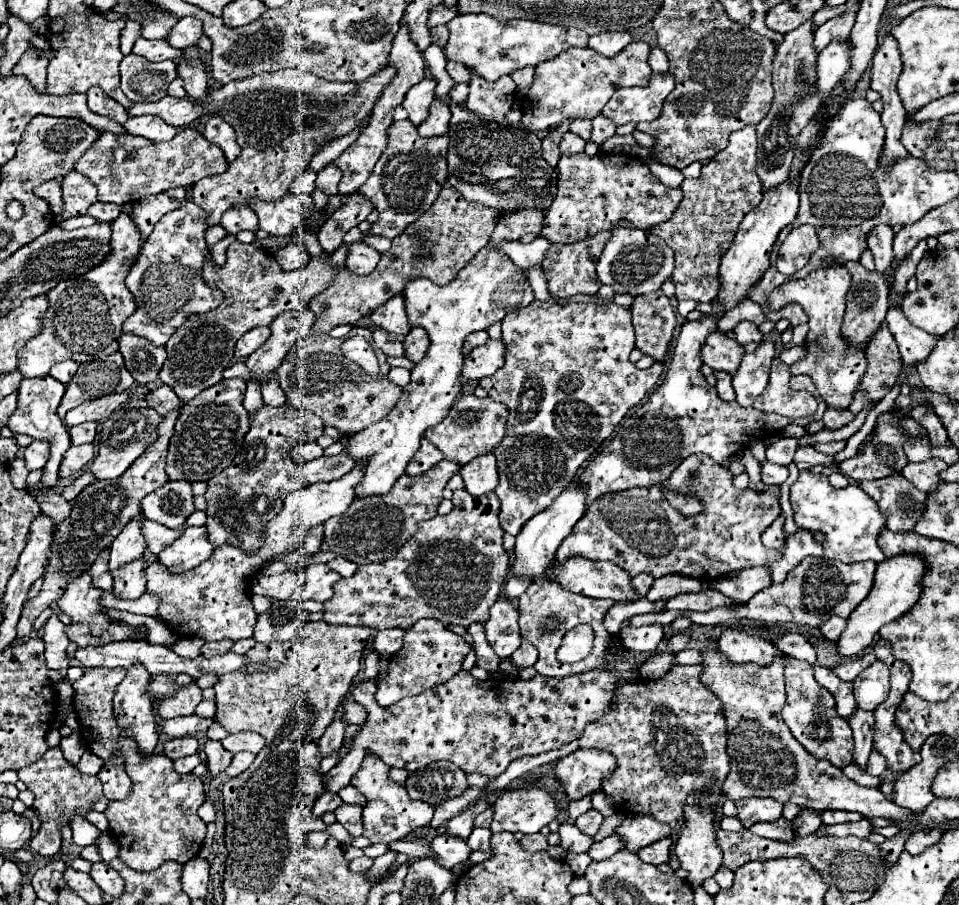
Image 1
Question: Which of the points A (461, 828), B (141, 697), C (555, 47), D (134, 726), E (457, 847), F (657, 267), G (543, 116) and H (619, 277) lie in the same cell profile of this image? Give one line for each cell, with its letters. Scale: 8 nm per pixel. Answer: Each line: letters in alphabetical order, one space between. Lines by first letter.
A
B D
C
E
F H
G

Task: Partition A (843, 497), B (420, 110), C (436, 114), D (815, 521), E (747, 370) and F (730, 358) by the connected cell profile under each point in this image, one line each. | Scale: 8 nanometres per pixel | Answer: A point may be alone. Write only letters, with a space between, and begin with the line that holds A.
A D
B
C
E
F

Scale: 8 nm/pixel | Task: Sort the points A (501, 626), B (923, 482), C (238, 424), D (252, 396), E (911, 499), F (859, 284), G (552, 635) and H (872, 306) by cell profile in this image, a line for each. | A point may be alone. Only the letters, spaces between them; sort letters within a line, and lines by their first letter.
A
B
C
D
E
F H
G

